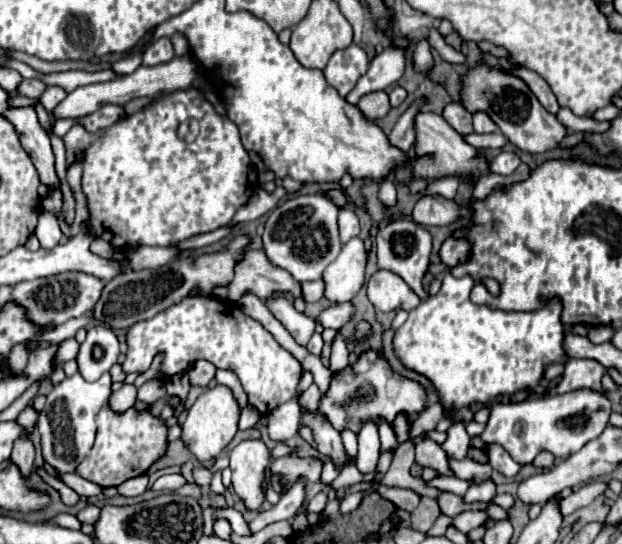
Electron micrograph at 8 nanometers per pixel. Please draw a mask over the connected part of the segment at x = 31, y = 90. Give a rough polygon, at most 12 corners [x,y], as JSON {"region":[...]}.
{"region":[[24,79],[18,93],[40,97],[46,83],[40,79]]}

